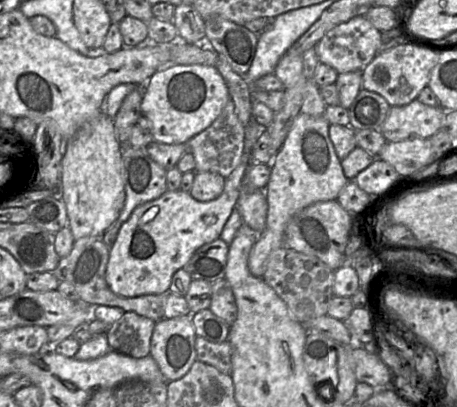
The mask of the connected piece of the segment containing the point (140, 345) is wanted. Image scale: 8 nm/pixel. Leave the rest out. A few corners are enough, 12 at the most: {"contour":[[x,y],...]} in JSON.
{"contour":[[125,312],[106,333],[110,347],[150,355],[157,321]]}

